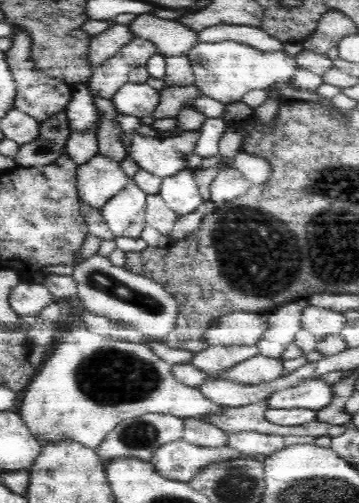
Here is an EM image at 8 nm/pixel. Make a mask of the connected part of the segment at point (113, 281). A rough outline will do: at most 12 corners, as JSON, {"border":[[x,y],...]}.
{"border":[[103,254],[71,276],[85,309],[150,340],[175,329],[164,287]]}

